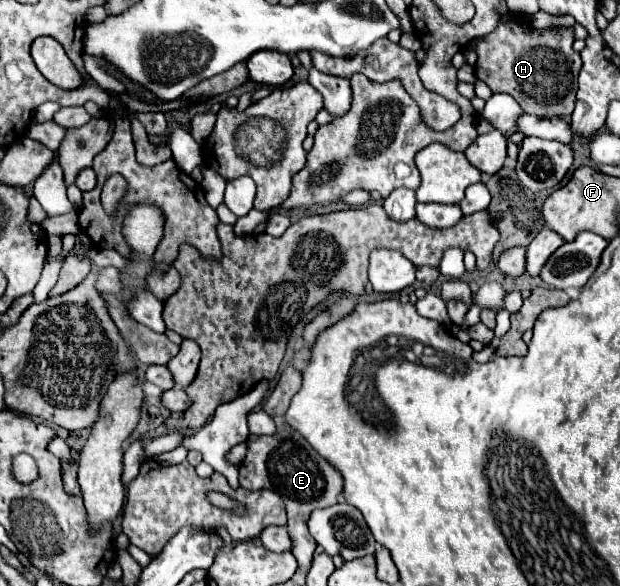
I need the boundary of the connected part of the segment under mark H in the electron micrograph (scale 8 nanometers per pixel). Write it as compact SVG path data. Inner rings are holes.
M517 17L509 25L499 23L495 33L485 35L477 45L477 57L479 57L477 65L475 65L477 79L485 81L493 93L509 93L511 97L515 97L515 101L521 105L521 109L529 115L569 117L575 107L577 75L583 65L581 57L571 49L571 37L573 37L573 29L561 29L559 33L545 29L543 35L535 35L531 25L521 17Z

